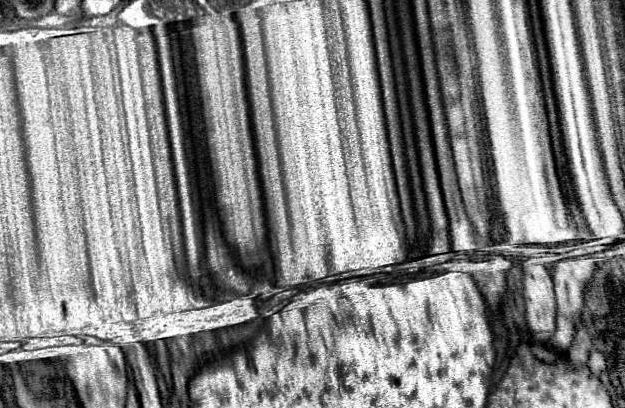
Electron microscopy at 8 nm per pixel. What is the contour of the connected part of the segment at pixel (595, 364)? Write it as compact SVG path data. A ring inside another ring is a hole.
M591 353L589 361L587 361L587 367L589 367L589 373L593 377L599 377L599 371L607 368L607 358L603 353Z

